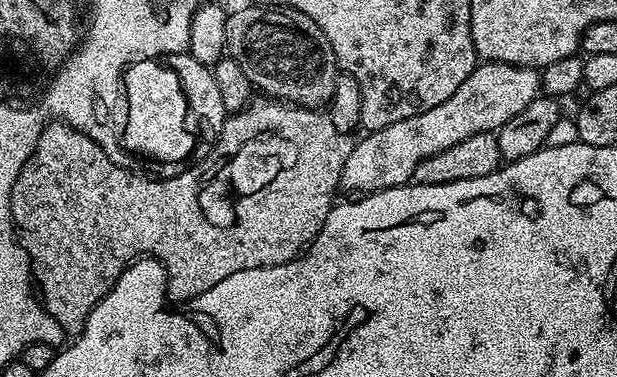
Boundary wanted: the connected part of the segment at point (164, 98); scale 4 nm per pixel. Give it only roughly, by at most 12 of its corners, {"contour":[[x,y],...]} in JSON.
{"contour":[[123,72],[122,144],[162,163],[193,151],[176,73]]}

